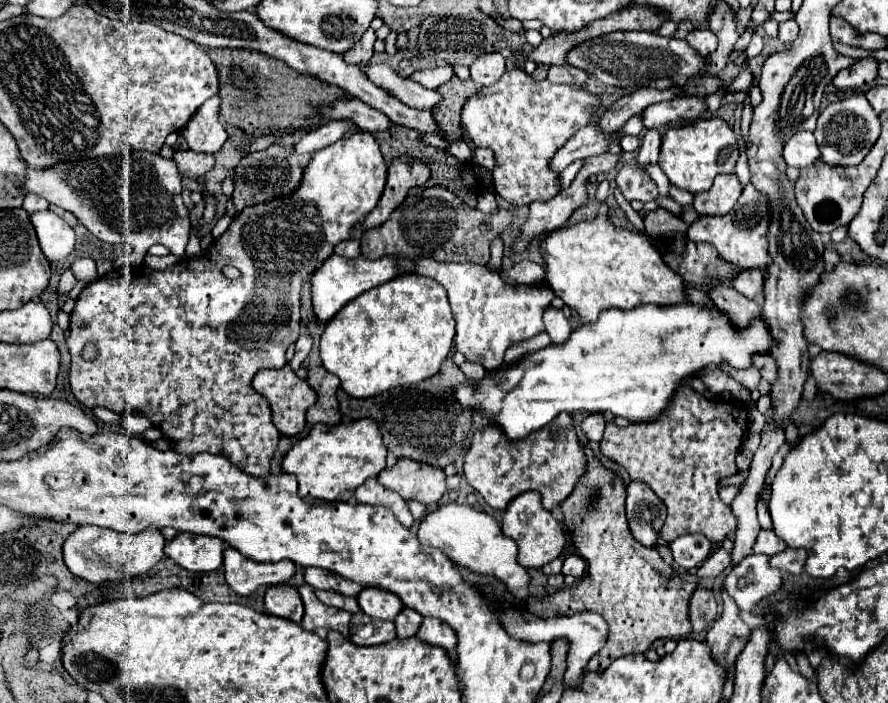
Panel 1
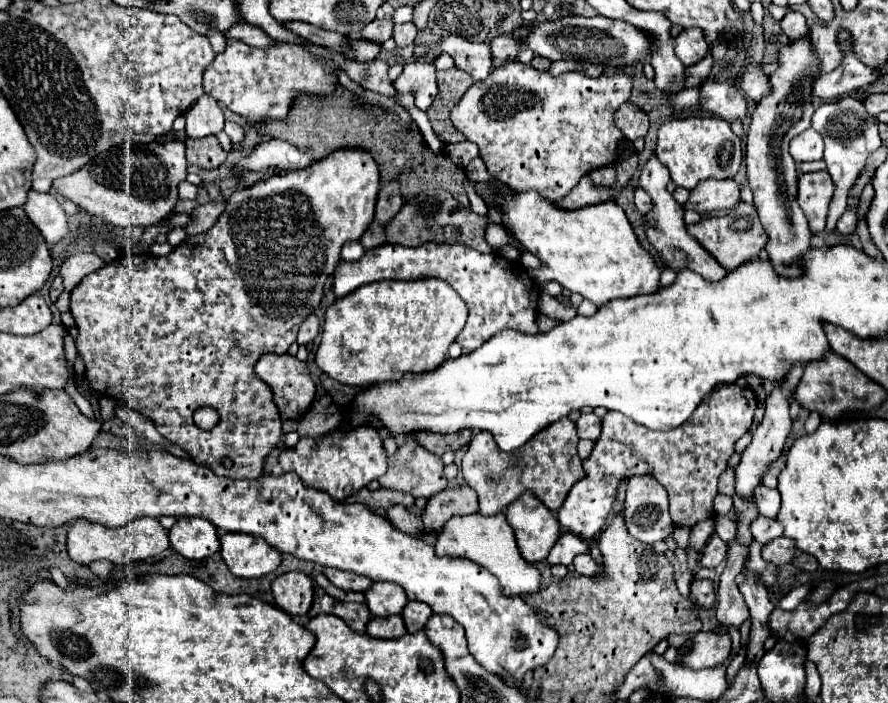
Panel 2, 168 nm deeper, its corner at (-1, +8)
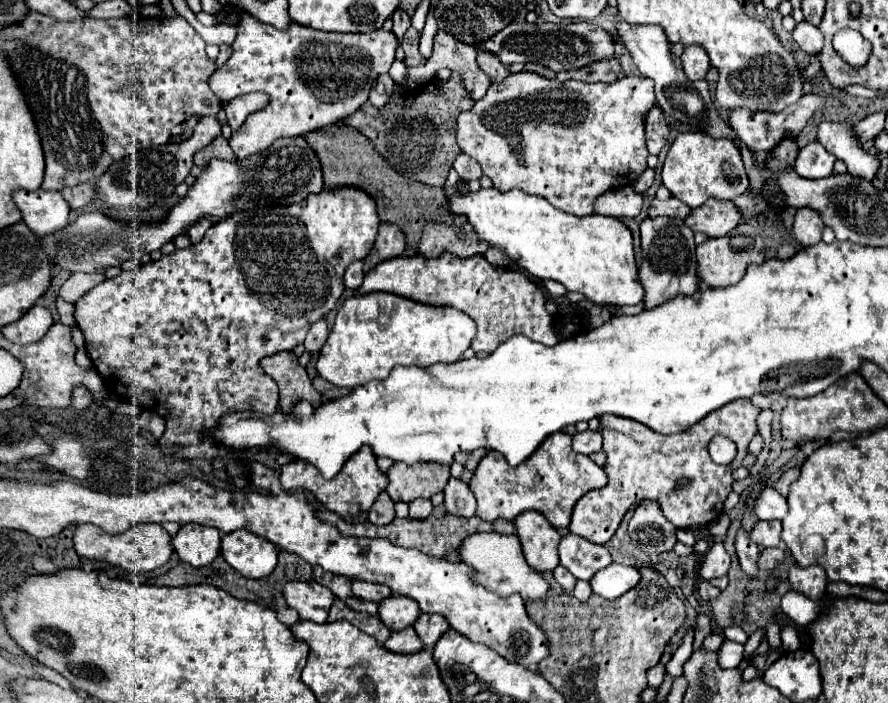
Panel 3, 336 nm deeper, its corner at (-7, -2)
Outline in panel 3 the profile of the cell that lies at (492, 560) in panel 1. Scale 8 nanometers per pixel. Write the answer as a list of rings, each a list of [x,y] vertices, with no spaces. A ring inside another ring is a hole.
[[[500,532],[472,534],[458,548],[458,556],[480,578],[488,580],[488,588],[494,590],[500,596],[520,594],[524,600],[528,600],[528,598],[546,598],[546,586],[548,584],[542,578],[542,574],[532,570],[528,566],[528,562],[524,560],[522,546],[520,546],[520,540],[518,540],[516,534],[500,534]]]

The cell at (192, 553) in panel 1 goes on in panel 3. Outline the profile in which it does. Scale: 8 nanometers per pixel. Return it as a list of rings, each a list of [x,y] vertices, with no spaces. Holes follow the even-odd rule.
[[[184,524],[172,538],[174,550],[190,566],[208,566],[220,554],[220,532],[212,526]]]

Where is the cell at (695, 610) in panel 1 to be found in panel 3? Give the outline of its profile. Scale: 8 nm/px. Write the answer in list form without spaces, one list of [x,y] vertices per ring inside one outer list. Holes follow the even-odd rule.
[[[700,582],[700,584],[698,584],[698,596],[700,596],[704,602],[714,600],[718,594],[720,594],[720,590],[714,588],[712,584],[708,584],[708,582]]]

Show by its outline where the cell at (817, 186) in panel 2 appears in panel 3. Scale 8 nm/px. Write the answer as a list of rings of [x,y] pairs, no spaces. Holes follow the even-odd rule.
[[[812,208],[796,210],[792,232],[800,244],[804,244],[804,246],[818,244],[822,238],[822,230],[824,230],[824,222],[816,210],[812,210]]]

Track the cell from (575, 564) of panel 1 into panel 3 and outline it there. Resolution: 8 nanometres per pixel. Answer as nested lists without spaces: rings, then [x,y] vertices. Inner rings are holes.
[[[610,564],[596,572],[590,580],[592,592],[606,598],[606,600],[616,600],[630,588],[634,588],[640,580],[640,574],[632,566],[624,564]]]

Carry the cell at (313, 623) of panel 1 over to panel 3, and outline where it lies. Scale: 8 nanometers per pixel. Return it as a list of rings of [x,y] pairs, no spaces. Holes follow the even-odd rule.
[[[358,612],[358,628],[376,638],[380,644],[384,644],[384,640],[390,636],[390,630],[380,622],[378,616],[370,616],[364,612]]]

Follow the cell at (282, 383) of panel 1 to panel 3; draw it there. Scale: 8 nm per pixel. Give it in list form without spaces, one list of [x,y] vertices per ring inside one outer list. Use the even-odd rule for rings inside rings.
[[[278,352],[260,360],[260,364],[280,388],[280,410],[284,414],[290,412],[300,400],[310,402],[314,408],[322,404],[320,392],[312,386],[306,368],[300,366],[298,358],[292,352]]]

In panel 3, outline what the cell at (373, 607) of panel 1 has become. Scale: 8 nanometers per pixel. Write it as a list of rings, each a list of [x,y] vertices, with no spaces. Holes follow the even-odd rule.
[[[392,594],[392,596],[384,598],[378,606],[380,606],[378,618],[390,630],[404,630],[404,628],[412,626],[416,622],[416,618],[420,616],[418,604],[406,596],[400,596],[400,594]]]

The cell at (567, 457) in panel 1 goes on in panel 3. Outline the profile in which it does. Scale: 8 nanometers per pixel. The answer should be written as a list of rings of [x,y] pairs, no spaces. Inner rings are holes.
[[[556,432],[556,436],[548,436],[548,440],[544,440],[544,444],[540,444],[540,448],[516,468],[508,466],[500,452],[490,450],[480,460],[470,480],[470,490],[478,500],[476,514],[486,522],[494,522],[498,518],[512,522],[524,510],[538,510],[554,528],[566,528],[570,524],[572,508],[580,496],[606,486],[606,482],[608,478],[598,464],[572,450],[572,436]]]

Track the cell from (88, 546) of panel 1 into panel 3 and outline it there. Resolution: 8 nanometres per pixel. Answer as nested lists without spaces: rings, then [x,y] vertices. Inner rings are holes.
[[[80,524],[74,532],[74,548],[80,558],[108,562],[133,574],[150,572],[164,566],[174,552],[170,534],[160,524],[136,524],[128,532],[118,536],[110,536],[108,532],[104,532],[94,524]]]

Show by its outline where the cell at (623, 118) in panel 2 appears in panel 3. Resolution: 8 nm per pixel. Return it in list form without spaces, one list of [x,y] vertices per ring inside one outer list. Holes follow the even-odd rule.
[[[650,108],[644,120],[644,130],[646,130],[646,148],[650,154],[658,154],[666,142],[668,136],[668,124],[660,112],[660,108]]]

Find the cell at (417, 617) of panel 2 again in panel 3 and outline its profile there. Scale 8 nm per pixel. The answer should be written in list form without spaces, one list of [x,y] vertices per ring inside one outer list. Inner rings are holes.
[[[420,614],[414,622],[414,630],[426,648],[432,648],[448,628],[446,618],[440,614]]]

